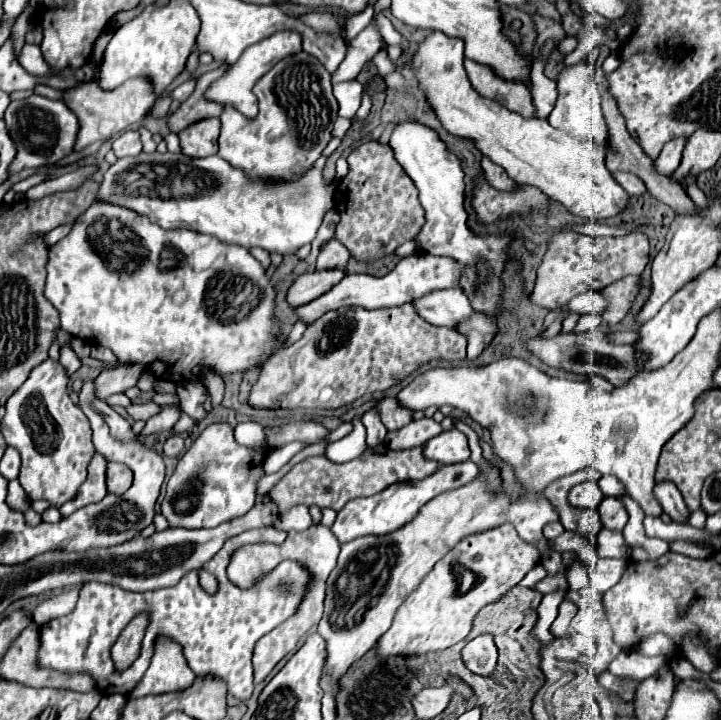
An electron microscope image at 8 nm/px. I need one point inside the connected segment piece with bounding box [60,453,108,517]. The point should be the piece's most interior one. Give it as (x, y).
(93, 490)

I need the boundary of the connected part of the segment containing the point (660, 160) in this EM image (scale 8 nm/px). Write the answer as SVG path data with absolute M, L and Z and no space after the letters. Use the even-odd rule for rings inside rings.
M672 139L660 153L660 157L654 159L654 169L658 169L658 173L674 173L674 169L680 165L680 157L682 157L682 149L686 145L686 139Z

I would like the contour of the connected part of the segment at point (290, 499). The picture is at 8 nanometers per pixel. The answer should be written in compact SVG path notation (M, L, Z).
M380 443L376 447L368 447L360 457L348 463L334 463L328 457L306 457L280 479L280 483L270 491L270 497L278 503L280 513L298 503L302 505L314 503L318 507L330 507L334 511L340 511L350 499L370 497L392 483L424 479L432 475L436 469L438 463L426 461L422 457L422 447L394 451L386 443Z

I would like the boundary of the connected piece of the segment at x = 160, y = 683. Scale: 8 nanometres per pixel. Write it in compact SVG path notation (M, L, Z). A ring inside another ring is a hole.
M156 637L152 663L140 683L129 693L129 697L180 691L186 689L194 679L196 675L190 665L186 665L182 647L170 641L170 637Z

